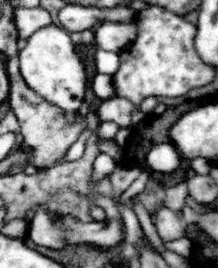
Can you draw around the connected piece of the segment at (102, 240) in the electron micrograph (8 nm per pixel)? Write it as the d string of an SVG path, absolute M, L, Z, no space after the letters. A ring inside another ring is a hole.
M38 209L30 223L28 237L34 243L52 247L52 249L60 249L68 243L90 243L100 249L108 249L120 243L124 235L122 225L124 223L120 219L112 219L108 221L108 225L86 225L72 217L54 219L46 211ZM100 227L106 227L106 229L100 229Z

